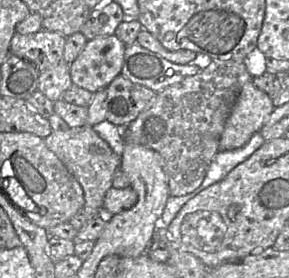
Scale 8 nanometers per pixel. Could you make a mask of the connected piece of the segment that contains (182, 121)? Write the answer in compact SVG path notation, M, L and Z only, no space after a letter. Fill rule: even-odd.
M213 60L206 68L158 92L152 103L123 128L124 144L133 143L158 152L167 169L169 195L182 196L202 183L208 167L219 150L225 123L244 85L252 80L244 61Z

